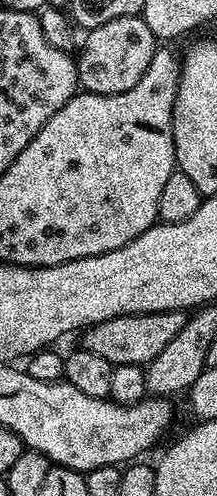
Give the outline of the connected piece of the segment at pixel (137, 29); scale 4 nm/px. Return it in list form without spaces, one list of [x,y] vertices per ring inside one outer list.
[[[142,16],[112,19],[112,23],[91,29],[85,36],[82,54],[76,57],[78,83],[85,92],[116,95],[140,83],[140,75],[148,71],[148,63],[152,63],[156,48],[156,38],[152,31],[148,31],[148,23],[144,23]]]

